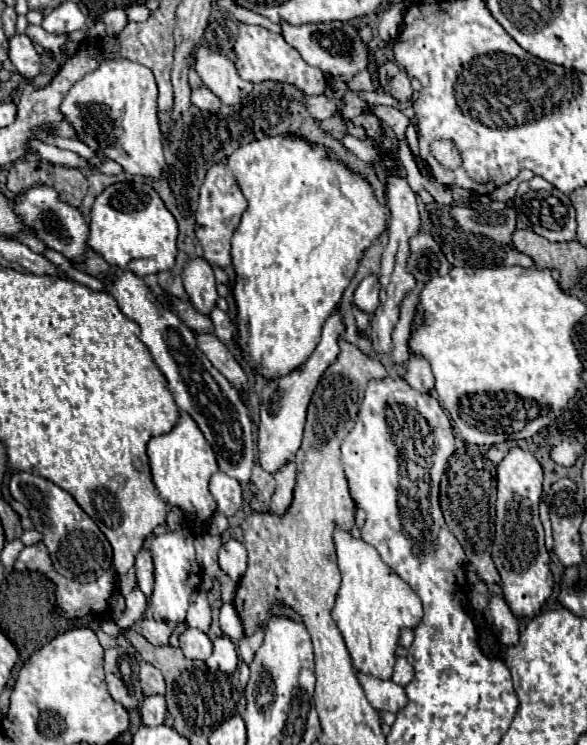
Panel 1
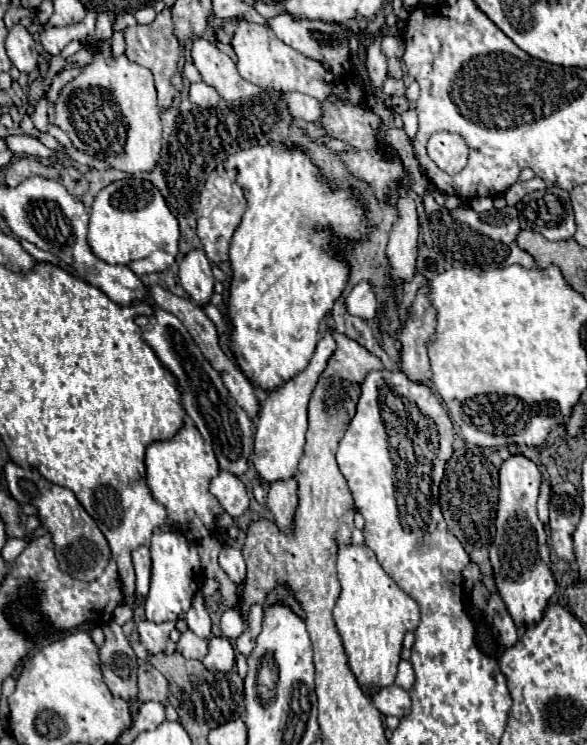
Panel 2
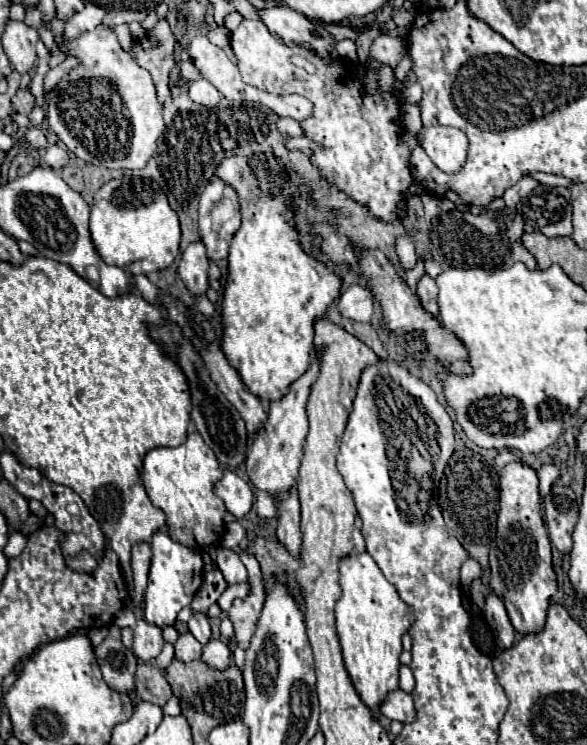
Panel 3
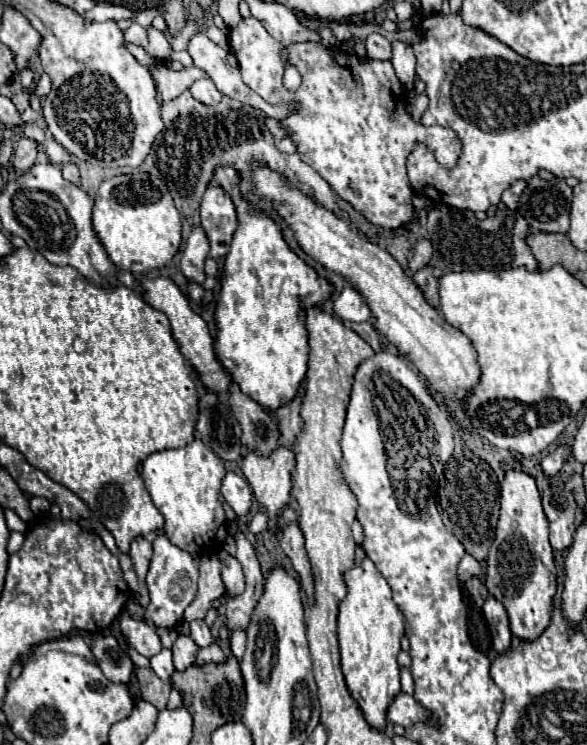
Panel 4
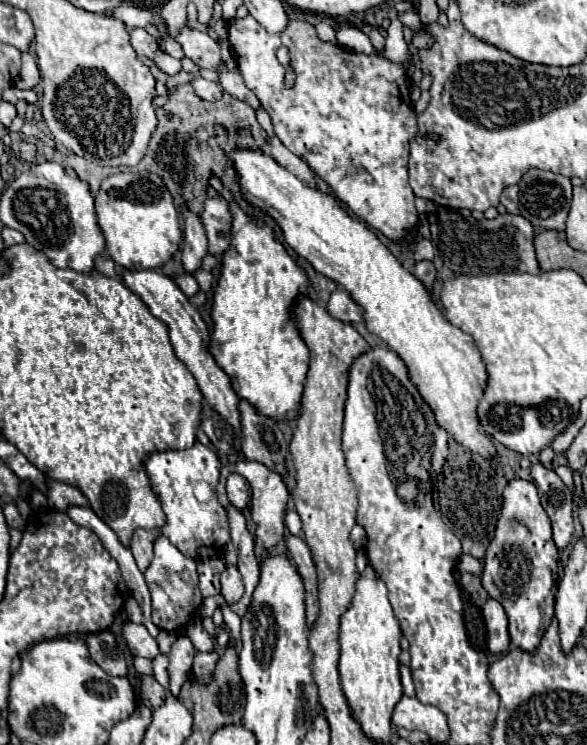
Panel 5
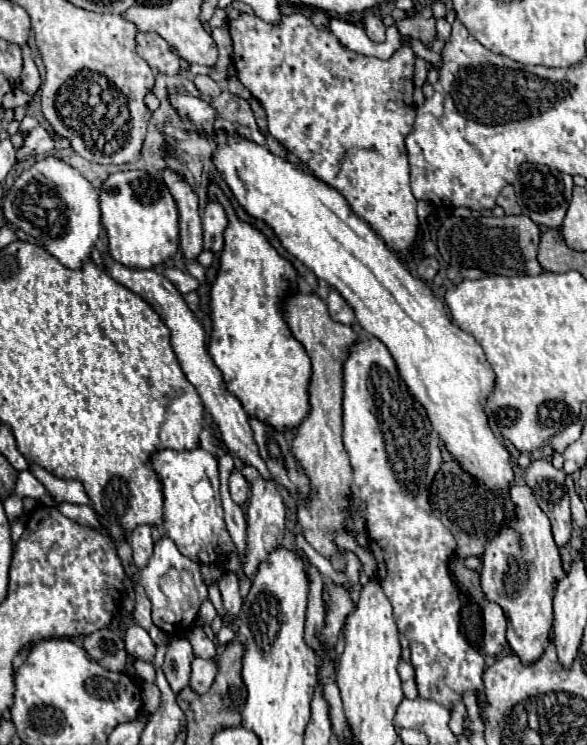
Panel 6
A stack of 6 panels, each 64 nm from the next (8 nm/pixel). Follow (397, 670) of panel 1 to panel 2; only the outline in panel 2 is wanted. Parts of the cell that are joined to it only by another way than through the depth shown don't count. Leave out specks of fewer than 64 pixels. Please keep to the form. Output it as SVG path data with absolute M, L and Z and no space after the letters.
M400 660L394 684L400 686L400 688L404 688L404 690L412 688L412 684L414 684L414 670L412 670L412 664L408 660Z

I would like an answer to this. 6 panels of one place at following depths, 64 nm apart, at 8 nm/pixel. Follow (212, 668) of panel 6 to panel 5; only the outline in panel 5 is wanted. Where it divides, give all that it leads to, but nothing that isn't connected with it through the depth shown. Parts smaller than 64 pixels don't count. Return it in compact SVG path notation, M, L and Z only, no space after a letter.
M216 650L212 652L198 652L194 658L194 666L192 666L192 674L200 680L200 682L208 682L212 676L212 668L216 666L220 654Z

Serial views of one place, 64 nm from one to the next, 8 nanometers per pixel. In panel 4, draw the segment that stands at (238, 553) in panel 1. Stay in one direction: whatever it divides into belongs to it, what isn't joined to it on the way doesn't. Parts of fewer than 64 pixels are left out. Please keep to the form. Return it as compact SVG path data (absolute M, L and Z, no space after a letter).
M220 550L218 560L222 564L222 580L224 580L226 590L232 596L242 594L244 592L244 572L242 572L242 564L234 556L230 556L226 550Z

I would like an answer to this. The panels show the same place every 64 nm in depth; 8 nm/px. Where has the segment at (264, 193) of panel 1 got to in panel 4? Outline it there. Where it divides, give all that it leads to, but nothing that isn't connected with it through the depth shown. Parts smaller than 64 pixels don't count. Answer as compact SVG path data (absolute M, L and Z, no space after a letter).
M220 166L214 172L216 182L232 194L236 204L240 226L234 232L230 252L226 254L224 262L224 276L222 276L222 290L216 306L216 326L218 338L214 342L214 352L220 364L232 372L232 380L240 384L240 390L264 408L272 410L280 404L286 404L296 396L296 388L306 376L308 370L308 330L306 330L306 310L314 306L322 306L334 292L334 286L322 278L312 266L308 266L298 254L292 252L280 226L262 210L254 210L248 200L244 200L238 188L238 172L232 166Z

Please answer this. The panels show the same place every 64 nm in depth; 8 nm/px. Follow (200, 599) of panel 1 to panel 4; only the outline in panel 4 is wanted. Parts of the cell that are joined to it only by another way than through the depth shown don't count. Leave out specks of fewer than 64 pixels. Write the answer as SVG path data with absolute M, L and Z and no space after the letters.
M192 620L190 622L190 636L196 640L196 644L200 648L212 644L212 634L210 634L210 628L206 626L204 620Z

